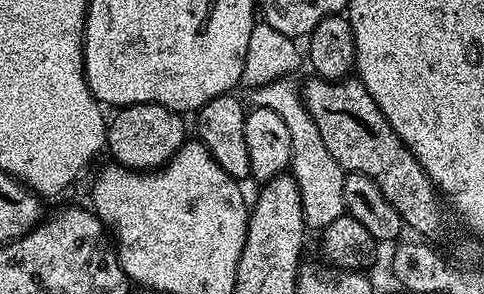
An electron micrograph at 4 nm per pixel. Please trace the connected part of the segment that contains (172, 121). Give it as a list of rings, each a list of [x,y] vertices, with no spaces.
[[[145,102],[135,106],[124,106],[117,111],[115,118],[109,119],[106,127],[105,149],[115,163],[130,170],[157,170],[166,165],[166,161],[187,141],[183,115],[177,110],[169,110],[159,102]]]

